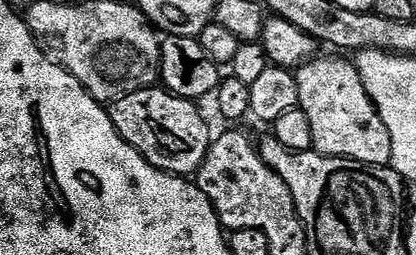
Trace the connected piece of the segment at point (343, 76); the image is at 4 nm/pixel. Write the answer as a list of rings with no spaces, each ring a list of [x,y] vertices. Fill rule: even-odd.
[[[330,55],[334,57],[315,56],[313,59],[307,60],[305,64],[297,70],[296,76],[299,87],[299,101],[297,108],[304,111],[304,115],[308,115],[308,123],[312,123],[312,143],[314,144],[313,152],[323,153],[326,157],[343,157],[349,161],[359,161],[362,165],[384,165],[389,166],[390,156],[392,155],[392,139],[388,135],[388,127],[384,127],[384,123],[380,119],[380,115],[376,111],[376,107],[372,103],[372,99],[368,95],[368,91],[364,87],[364,83],[360,79],[360,71],[357,64],[353,60],[345,61],[345,56]]]

